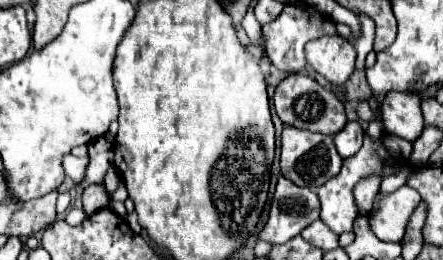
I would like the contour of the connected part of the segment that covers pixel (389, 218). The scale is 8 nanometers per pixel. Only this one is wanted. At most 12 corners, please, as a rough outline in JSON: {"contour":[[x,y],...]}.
{"contour":[[408,186],[378,194],[372,226],[400,242],[420,194]]}

